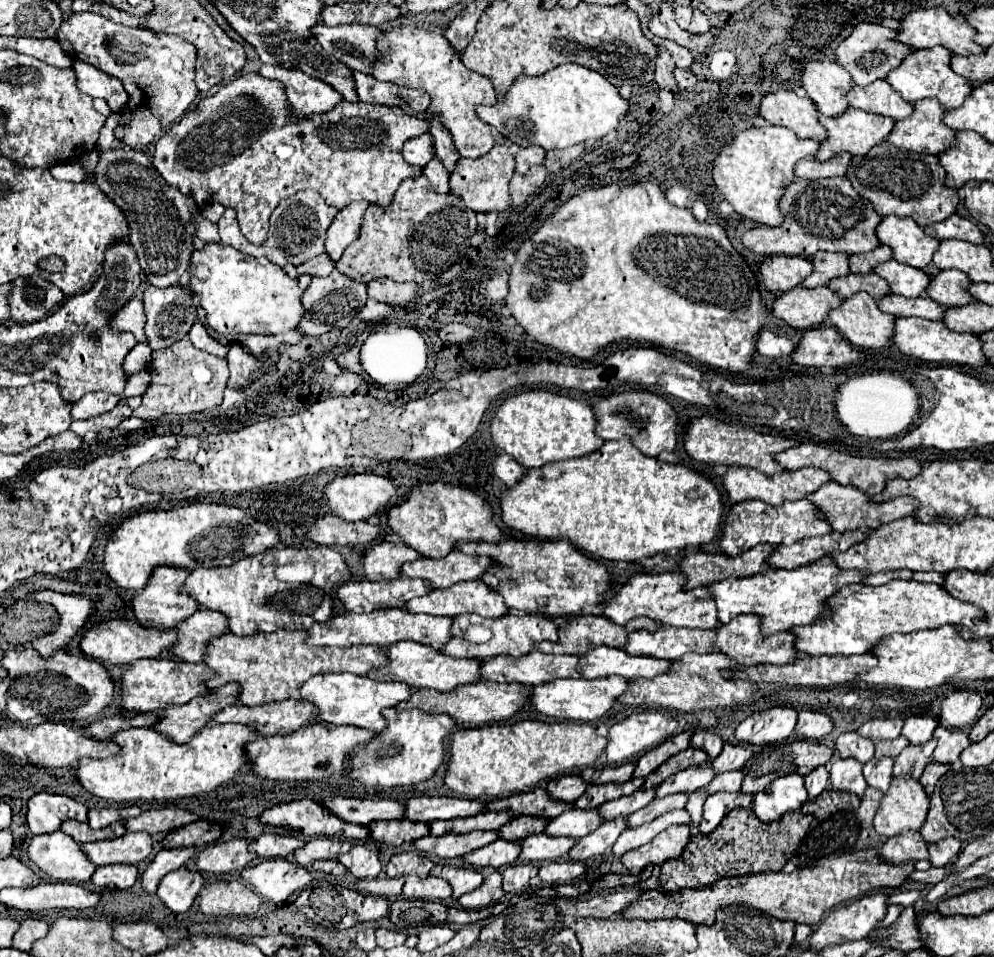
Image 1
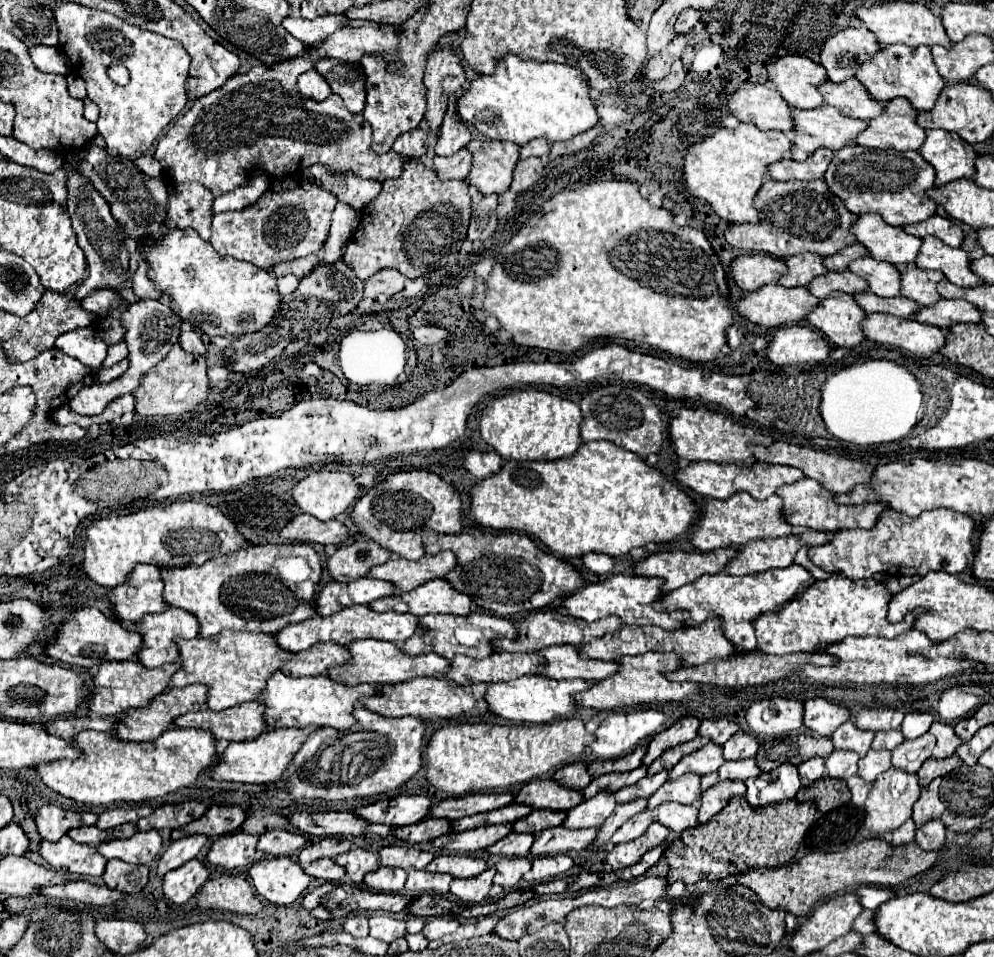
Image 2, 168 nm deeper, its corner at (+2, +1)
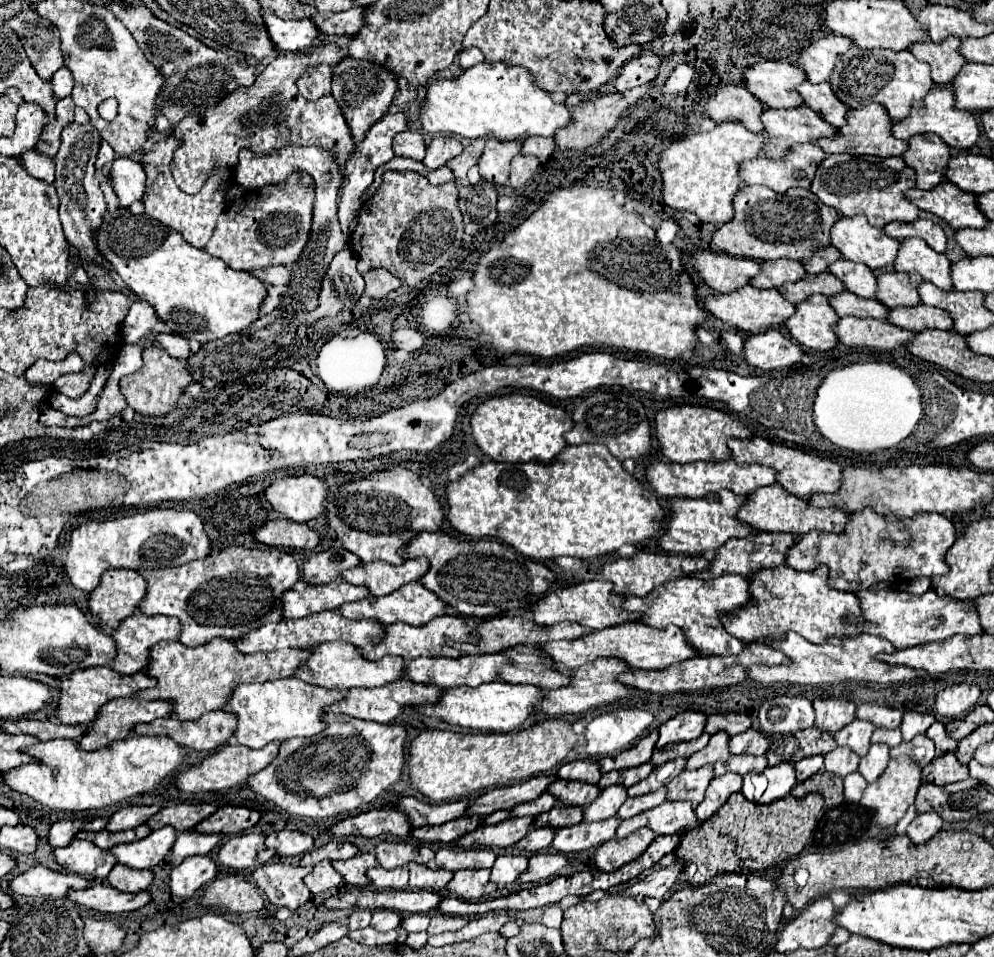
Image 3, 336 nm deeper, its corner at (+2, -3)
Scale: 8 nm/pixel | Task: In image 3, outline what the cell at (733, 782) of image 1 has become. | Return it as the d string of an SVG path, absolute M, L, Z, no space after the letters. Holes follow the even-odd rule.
M738 754L738 756L730 756L726 762L726 770L728 772L736 772L740 776L752 772L752 770L764 770L768 766L766 756L752 756L752 754Z

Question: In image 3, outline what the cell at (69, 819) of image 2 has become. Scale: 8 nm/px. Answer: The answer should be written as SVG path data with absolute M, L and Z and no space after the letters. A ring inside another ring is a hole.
M60 820L56 824L52 824L50 828L50 846L68 846L76 832L84 830L84 822L82 820Z

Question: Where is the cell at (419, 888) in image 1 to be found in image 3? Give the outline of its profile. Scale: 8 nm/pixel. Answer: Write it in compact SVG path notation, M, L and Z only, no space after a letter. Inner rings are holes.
M410 862L408 864L410 870L410 882L408 886L414 890L432 890L432 892L442 892L446 888L446 884L452 878L450 870L430 870L424 864L418 862Z

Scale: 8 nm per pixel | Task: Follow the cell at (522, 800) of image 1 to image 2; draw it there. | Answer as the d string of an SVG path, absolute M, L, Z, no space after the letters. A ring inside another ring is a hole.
M534 780L524 784L516 792L514 802L526 804L532 808L542 808L542 810L566 812L582 802L582 792L560 786L554 780Z

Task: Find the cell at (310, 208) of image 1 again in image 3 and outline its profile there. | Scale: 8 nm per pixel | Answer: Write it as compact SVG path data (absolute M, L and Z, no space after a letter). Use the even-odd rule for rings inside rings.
M292 172L284 182L266 184L250 190L244 204L230 204L218 218L214 234L206 244L206 252L224 260L234 270L254 270L266 266L288 266L298 260L308 242L312 226L314 180L308 172Z

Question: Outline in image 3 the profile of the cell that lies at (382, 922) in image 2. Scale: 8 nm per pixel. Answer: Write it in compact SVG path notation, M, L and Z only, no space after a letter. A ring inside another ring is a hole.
M376 910L372 914L372 922L370 926L380 930L380 932L386 932L386 930L394 930L400 922L400 914L394 912L394 910Z

